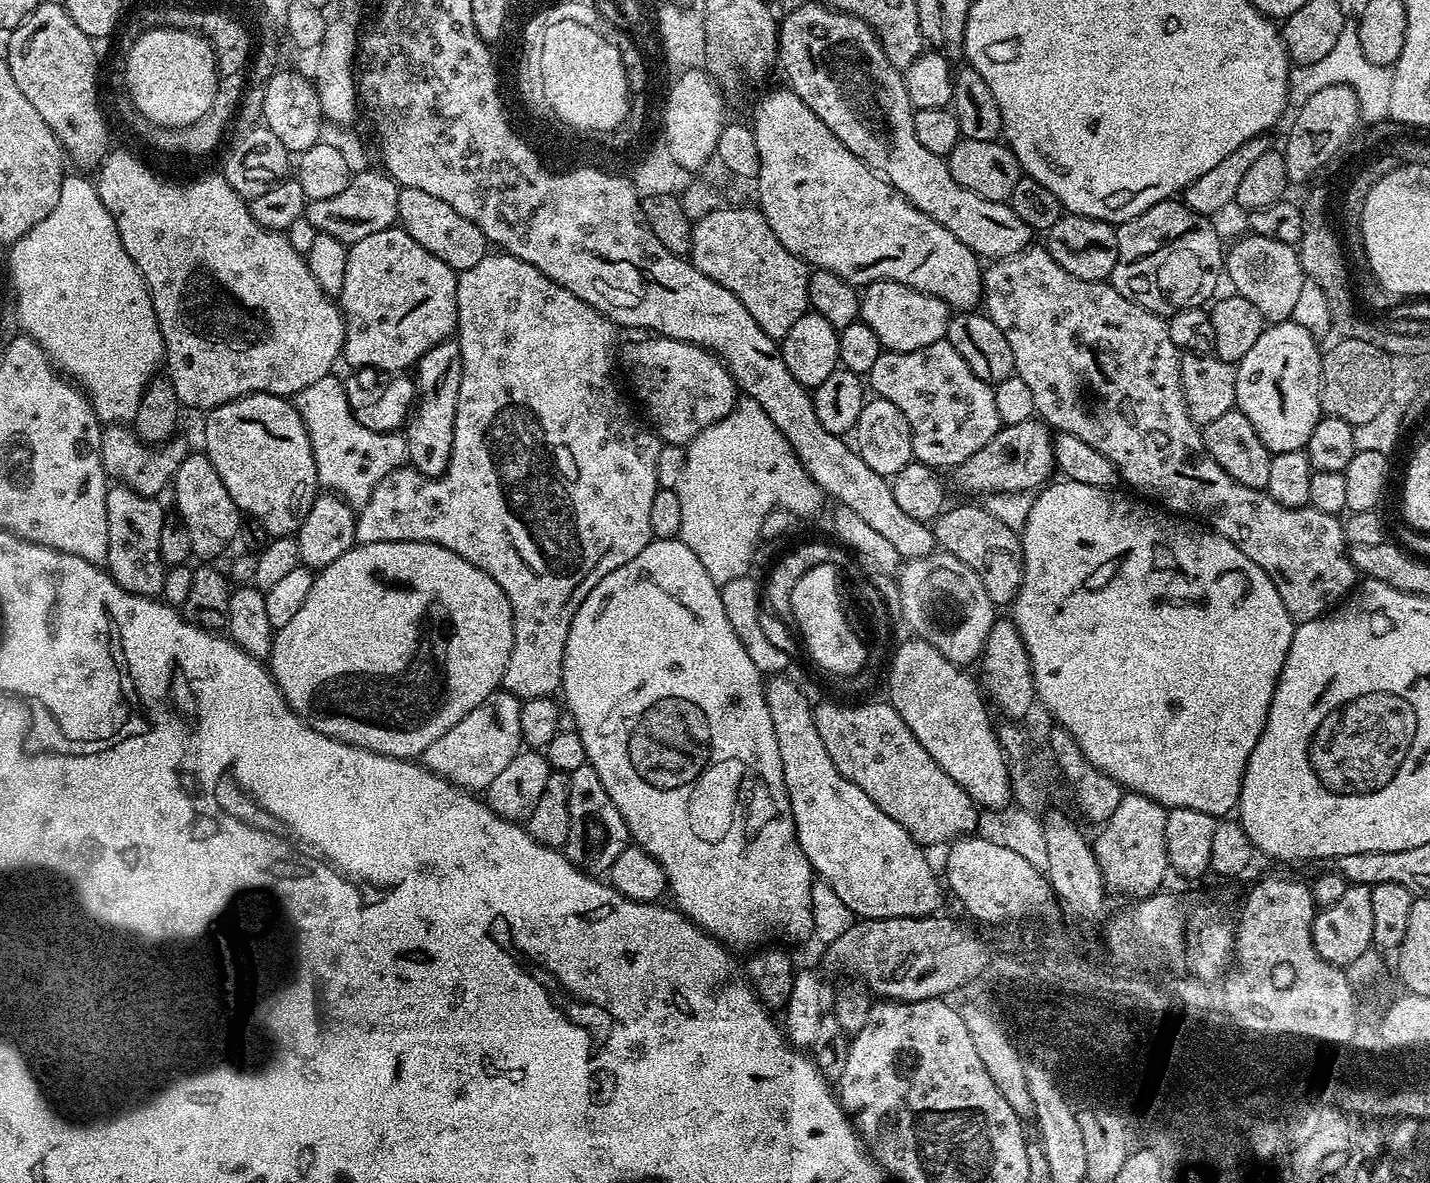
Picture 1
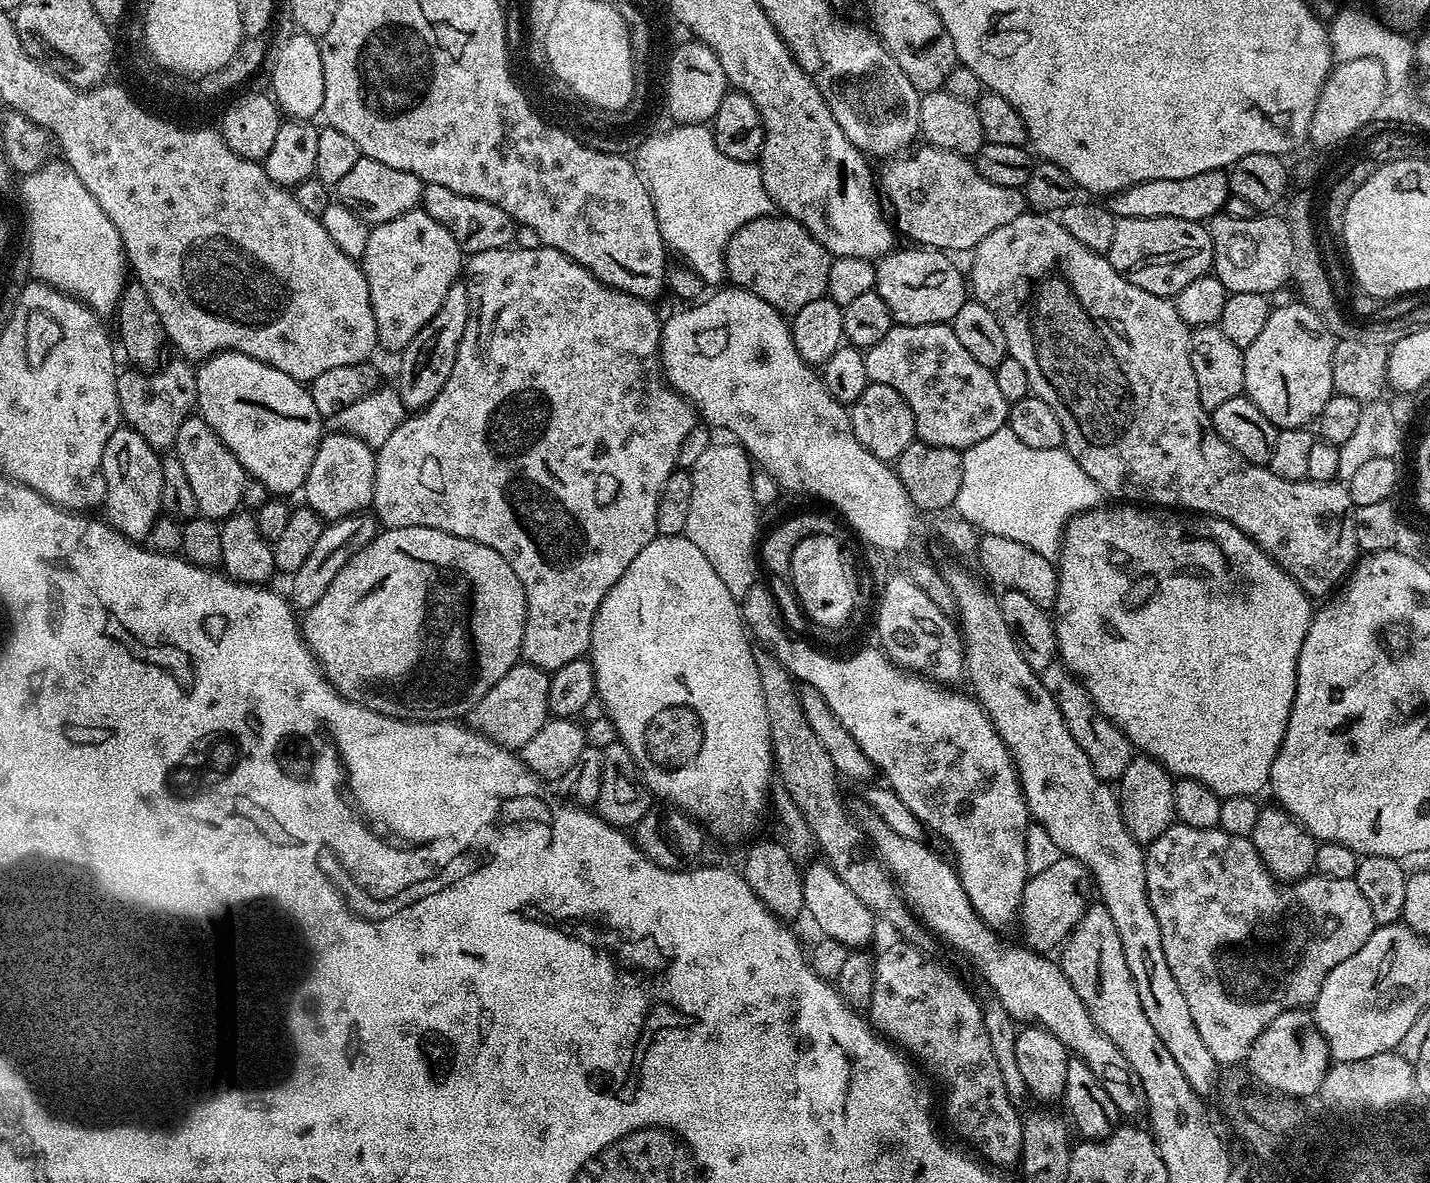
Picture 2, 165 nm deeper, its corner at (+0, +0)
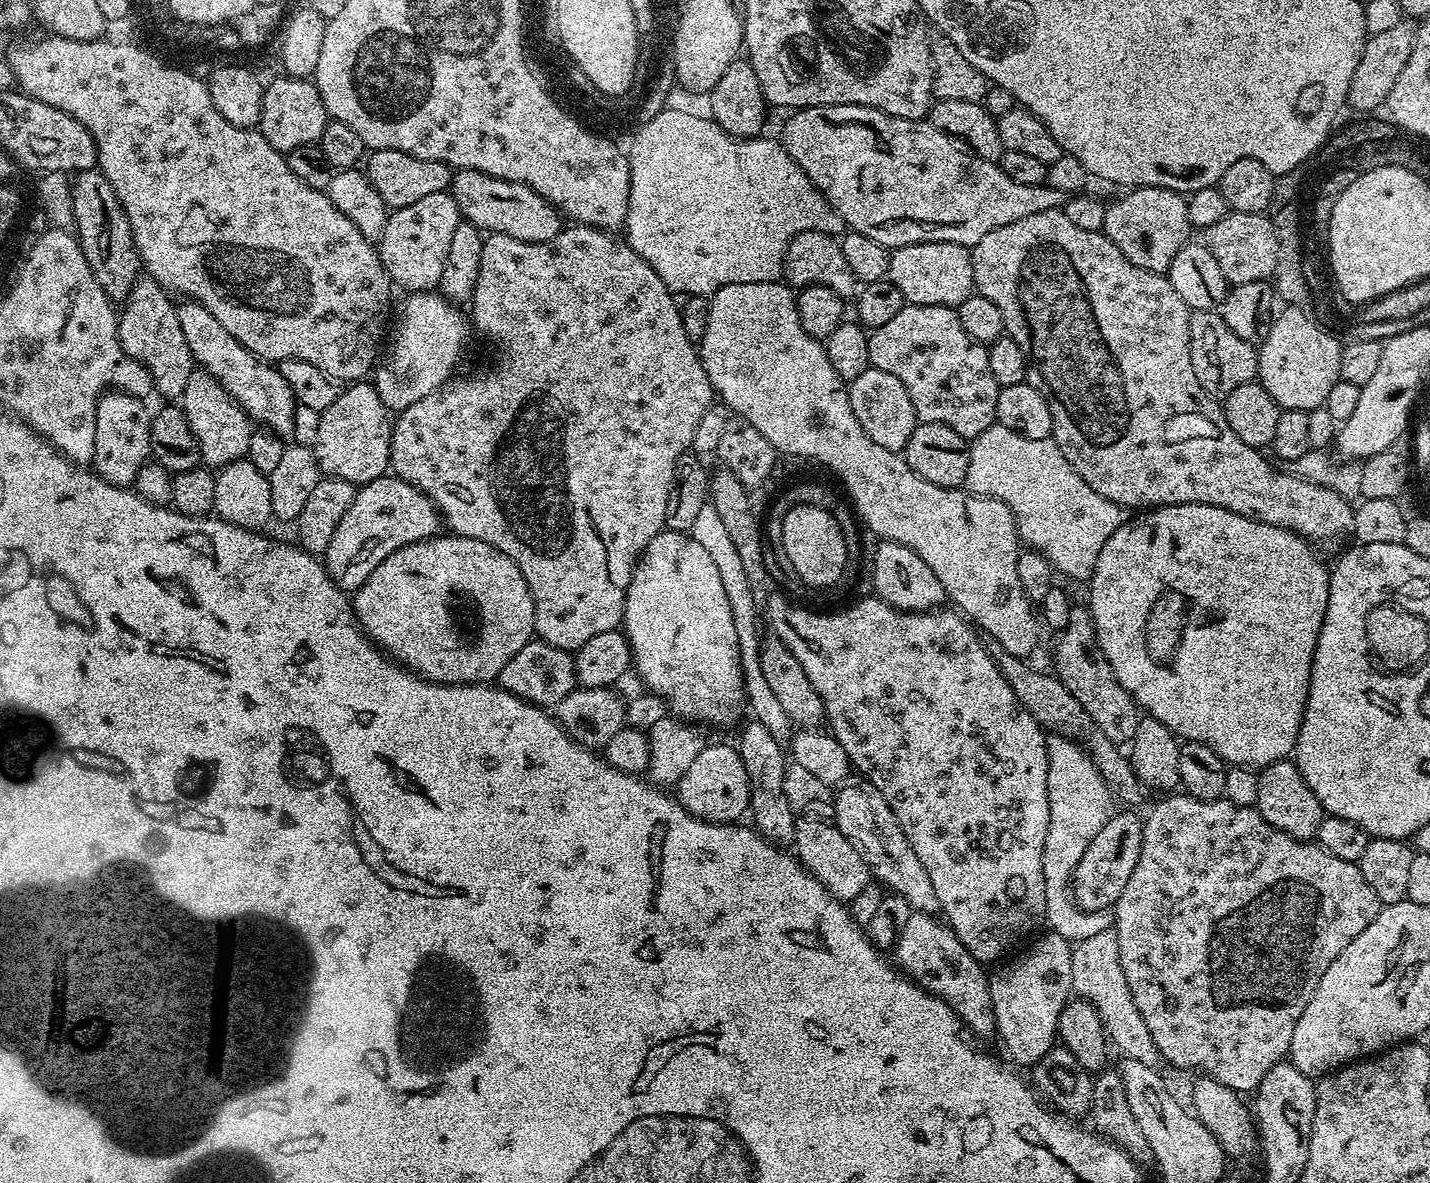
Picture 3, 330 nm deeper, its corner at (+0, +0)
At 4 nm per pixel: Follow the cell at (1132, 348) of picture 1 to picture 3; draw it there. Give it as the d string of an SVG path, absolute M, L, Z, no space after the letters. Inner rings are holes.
M1061 209L1046 210L1038 214L1030 214L1030 218L1018 218L1018 222L1010 222L1010 226L998 226L998 230L990 230L982 242L971 249L972 254L972 283L979 295L990 298L998 310L1002 310L1004 330L1007 335L1022 346L1028 357L1030 371L1027 383L1033 384L1046 398L1052 415L1051 439L1062 450L1062 454L1078 470L1078 474L1102 498L1110 498L1110 502L1119 504L1121 509L1147 510L1162 508L1166 504L1209 504L1230 510L1234 514L1242 514L1246 518L1261 520L1279 528L1289 528L1292 532L1303 536L1305 540L1321 549L1332 548L1344 539L1352 536L1352 514L1354 511L1350 500L1326 486L1315 485L1314 482L1303 480L1279 468L1264 457L1265 453L1259 448L1246 446L1234 430L1230 430L1230 422L1226 422L1226 414L1221 401L1215 396L1206 394L1198 378L1194 374L1194 366L1190 362L1190 309L1182 302L1178 290L1170 286L1167 275L1142 270L1142 266L1134 266L1114 242L1105 236L1103 231L1091 232L1074 226L1070 218Z

